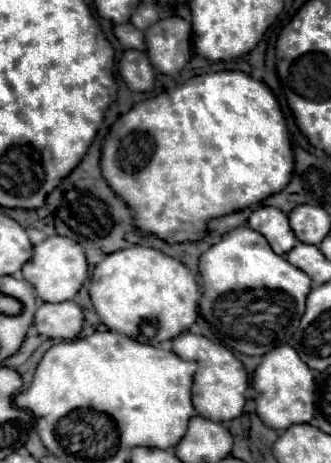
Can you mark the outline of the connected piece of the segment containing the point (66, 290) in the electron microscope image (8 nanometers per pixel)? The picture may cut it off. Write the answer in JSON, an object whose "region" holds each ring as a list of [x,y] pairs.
{"region":[[[51,236],[33,248],[33,260],[23,266],[23,278],[33,284],[37,296],[43,302],[71,300],[87,278],[87,260],[83,246],[65,236]]]}

